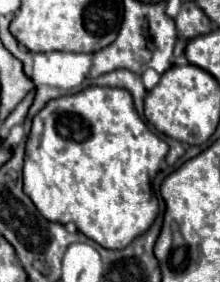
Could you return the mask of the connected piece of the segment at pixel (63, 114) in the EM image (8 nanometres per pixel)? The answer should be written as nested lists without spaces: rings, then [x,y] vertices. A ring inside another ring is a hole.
[[[90,85],[90,87],[86,87],[86,89],[82,89],[74,95],[64,95],[64,97],[58,97],[54,101],[48,101],[46,107],[32,119],[32,129],[30,129],[30,135],[28,135],[28,141],[26,141],[26,157],[24,157],[24,193],[32,199],[36,209],[48,221],[56,221],[56,223],[62,223],[62,225],[74,223],[80,233],[84,233],[88,239],[96,241],[104,249],[123,249],[134,237],[142,235],[158,215],[158,201],[154,201],[150,181],[158,173],[158,167],[160,167],[166,153],[168,153],[168,145],[158,135],[154,135],[148,129],[148,125],[138,117],[136,109],[134,109],[134,101],[132,101],[130,93],[126,93],[126,89]]]

